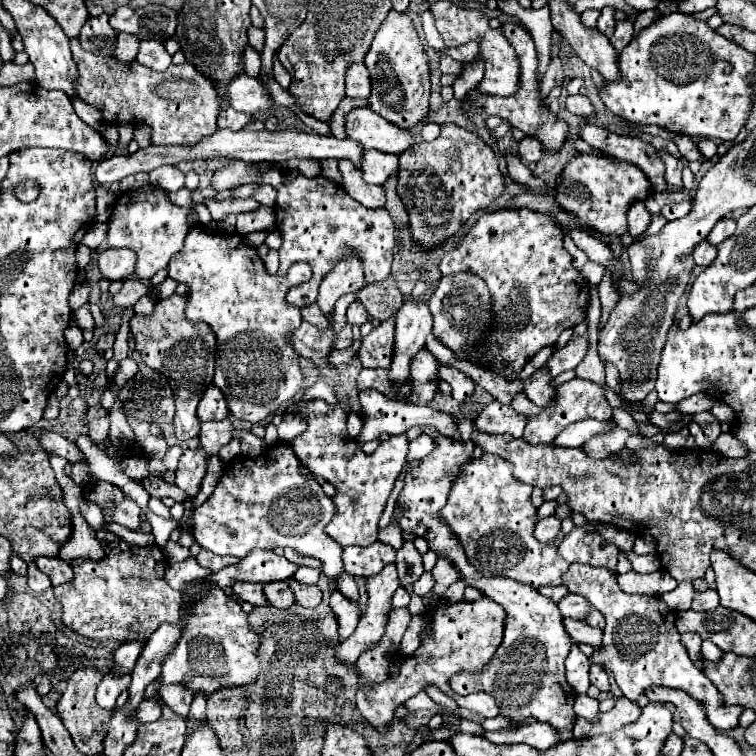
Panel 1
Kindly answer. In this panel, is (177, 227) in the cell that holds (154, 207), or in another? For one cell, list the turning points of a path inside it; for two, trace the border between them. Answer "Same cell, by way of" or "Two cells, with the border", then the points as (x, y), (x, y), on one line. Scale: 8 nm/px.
Same cell, by way of (167, 217)

